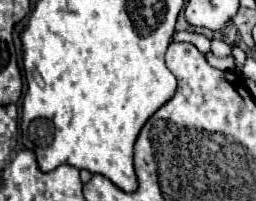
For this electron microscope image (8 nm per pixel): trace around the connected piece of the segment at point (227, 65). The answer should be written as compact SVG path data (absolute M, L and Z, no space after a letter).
M211 51L207 52L206 59L210 65L216 67L223 71L234 71L235 70L235 61L232 55L229 55L226 58L217 58Z

